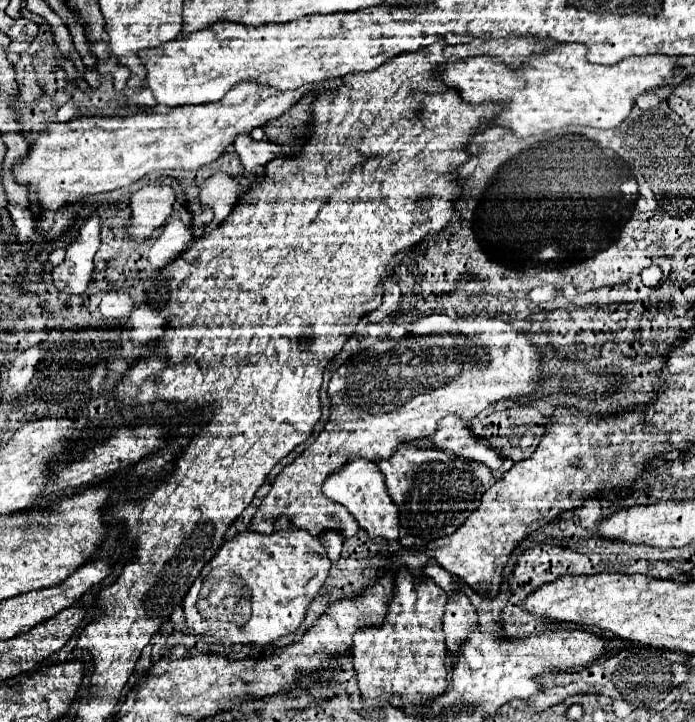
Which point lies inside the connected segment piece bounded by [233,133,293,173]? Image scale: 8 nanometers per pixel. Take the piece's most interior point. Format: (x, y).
(252, 153)

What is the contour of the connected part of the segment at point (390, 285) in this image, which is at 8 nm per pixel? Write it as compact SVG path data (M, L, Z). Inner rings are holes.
M389 277L384 284L381 306L369 314L369 322L379 323L391 315L398 308L401 291L394 277ZM379 311L379 312L376 312Z

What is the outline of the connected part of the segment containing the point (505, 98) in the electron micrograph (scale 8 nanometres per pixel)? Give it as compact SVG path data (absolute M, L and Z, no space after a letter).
M561 43L545 55L527 59L517 71L505 67L499 59L471 57L459 63L447 63L441 69L441 79L469 103L501 103L503 113L493 119L493 125L509 127L517 137L529 137L565 125L617 127L629 117L639 95L671 85L675 69L679 69L677 57L669 55L627 57L611 67L593 65L587 61L587 45Z

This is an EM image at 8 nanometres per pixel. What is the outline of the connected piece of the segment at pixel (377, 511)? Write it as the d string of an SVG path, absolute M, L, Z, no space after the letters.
M353 459L347 461L339 471L331 473L327 481L323 483L323 493L327 499L345 505L351 515L357 519L357 523L369 533L369 537L383 537L387 541L397 539L399 535L399 509L387 497L387 489L383 485L383 473L377 469L377 463L367 459Z

